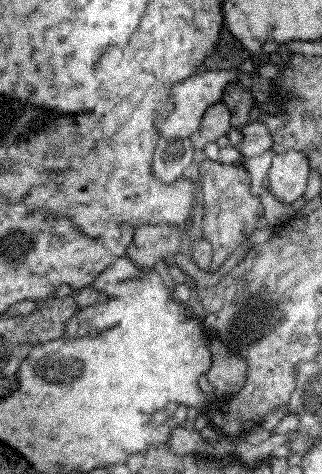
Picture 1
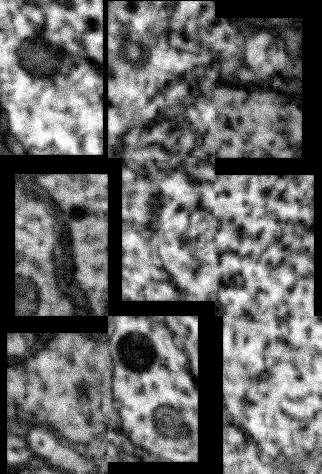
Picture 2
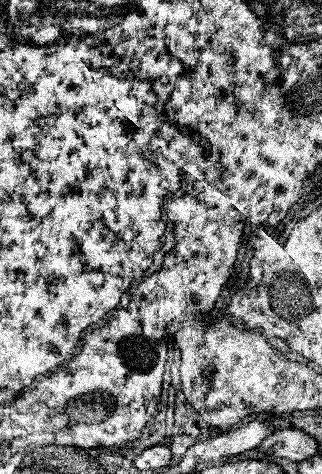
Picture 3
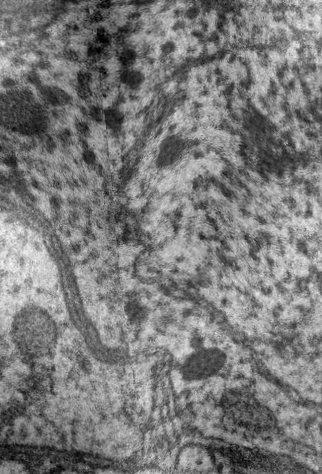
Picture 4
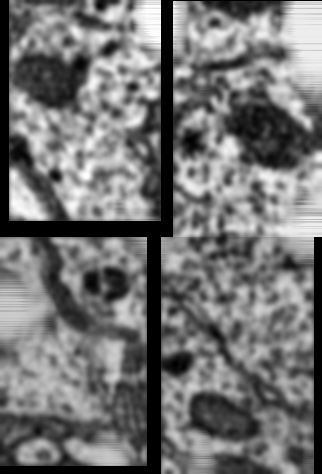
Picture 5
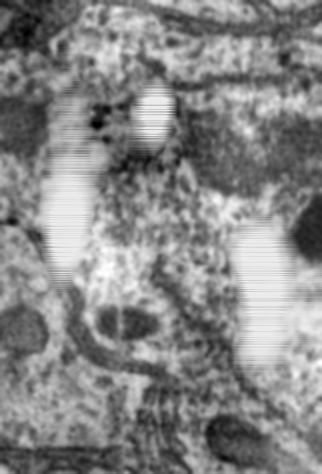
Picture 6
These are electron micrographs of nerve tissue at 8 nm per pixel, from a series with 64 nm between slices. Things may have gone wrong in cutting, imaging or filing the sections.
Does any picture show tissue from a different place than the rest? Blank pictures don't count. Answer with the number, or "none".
1

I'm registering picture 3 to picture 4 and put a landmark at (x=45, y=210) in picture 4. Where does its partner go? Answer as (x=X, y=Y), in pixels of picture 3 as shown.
(x=290, y=192)

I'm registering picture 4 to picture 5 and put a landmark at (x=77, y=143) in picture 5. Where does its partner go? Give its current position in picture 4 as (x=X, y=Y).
(x=72, y=191)

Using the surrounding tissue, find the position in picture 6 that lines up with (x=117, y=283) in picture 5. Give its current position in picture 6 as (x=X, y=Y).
(x=136, y=323)

